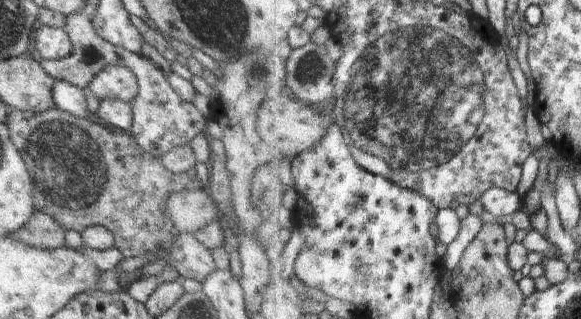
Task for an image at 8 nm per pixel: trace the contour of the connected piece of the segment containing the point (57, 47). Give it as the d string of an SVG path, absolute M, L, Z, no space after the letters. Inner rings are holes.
M44 25L33 32L35 39L35 56L37 58L59 60L72 51L72 42L68 34L60 28Z

